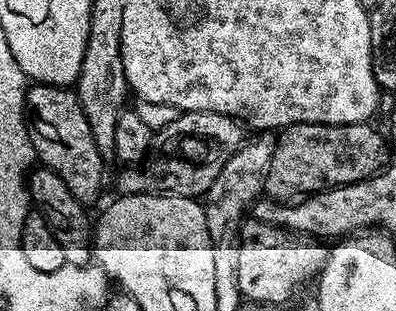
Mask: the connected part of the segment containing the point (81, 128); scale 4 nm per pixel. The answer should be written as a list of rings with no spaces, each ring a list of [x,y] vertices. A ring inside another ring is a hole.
[[[32,83],[26,89],[26,105],[30,110],[30,116],[27,118],[28,131],[32,135],[32,146],[39,164],[43,168],[54,171],[58,175],[58,179],[62,179],[62,183],[66,183],[66,187],[70,187],[70,195],[74,195],[74,199],[81,201],[85,207],[92,207],[104,189],[106,159],[98,151],[98,143],[94,143],[94,131],[90,131],[86,111],[82,111],[82,103],[76,98],[75,92],[63,85]]]

